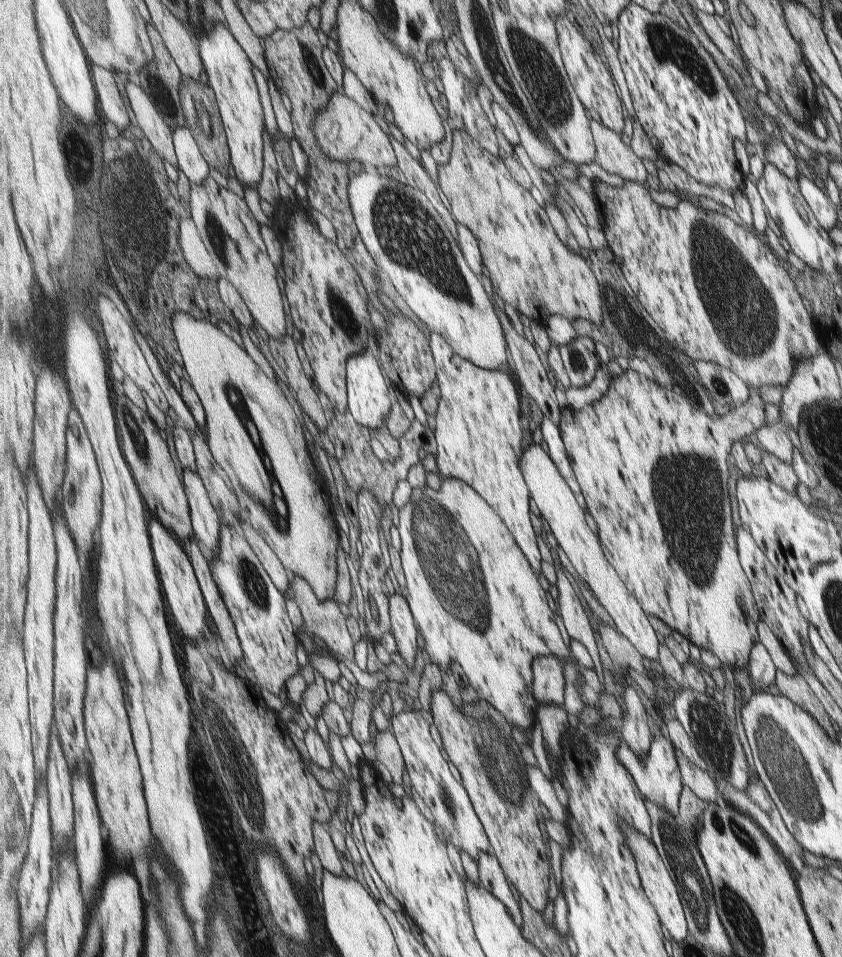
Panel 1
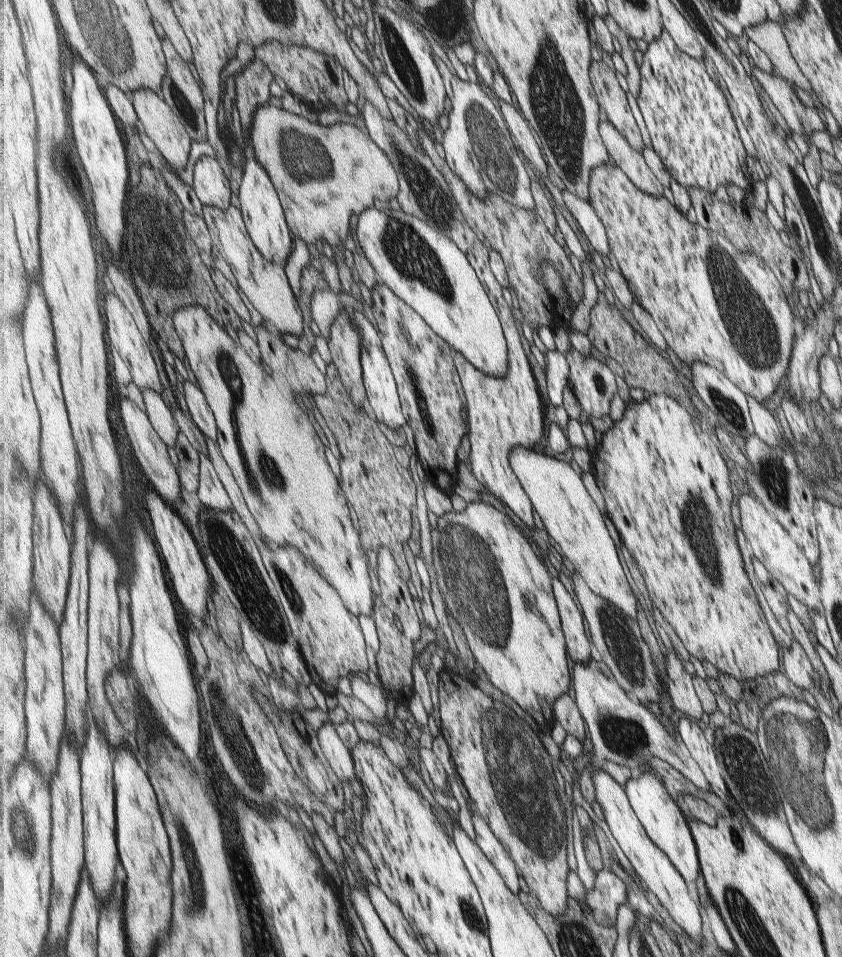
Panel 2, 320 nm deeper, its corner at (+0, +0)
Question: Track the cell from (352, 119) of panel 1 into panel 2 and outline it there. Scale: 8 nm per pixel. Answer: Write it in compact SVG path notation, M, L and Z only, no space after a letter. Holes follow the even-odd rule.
M269 103L255 111L247 145L253 147L274 181L293 235L303 240L311 251L318 249L322 242L345 250L342 244L351 234L347 224L351 216L361 215L375 206L377 199L388 202L397 199L400 193L395 165L361 124L345 122L332 127L314 124L302 115ZM283 126L293 126L309 136L283 136Z

